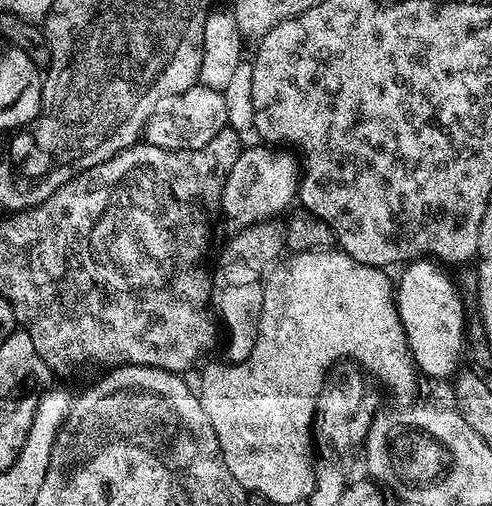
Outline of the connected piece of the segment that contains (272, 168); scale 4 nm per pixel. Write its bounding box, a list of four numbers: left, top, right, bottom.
[222,146,300,225]

